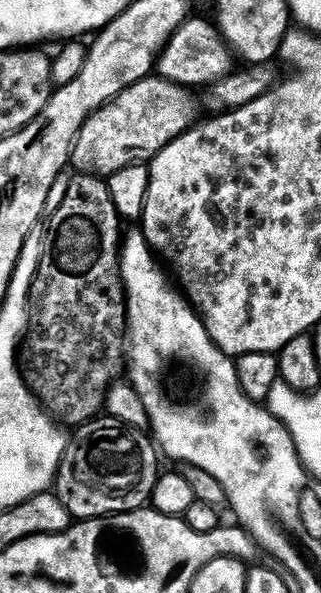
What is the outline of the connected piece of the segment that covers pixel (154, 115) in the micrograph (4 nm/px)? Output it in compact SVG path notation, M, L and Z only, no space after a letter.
M152 75L126 87L112 103L96 112L74 147L72 166L78 172L110 177L127 166L152 160L192 124L188 90Z

